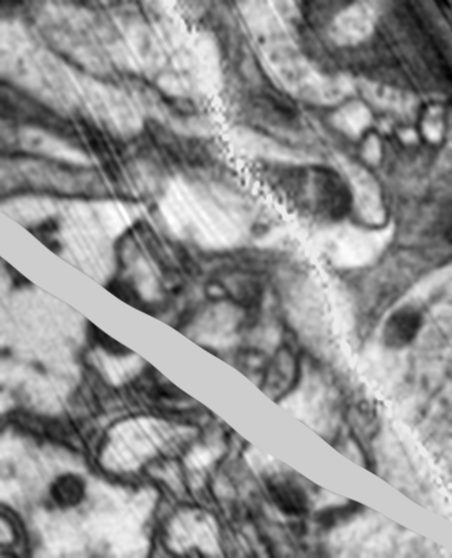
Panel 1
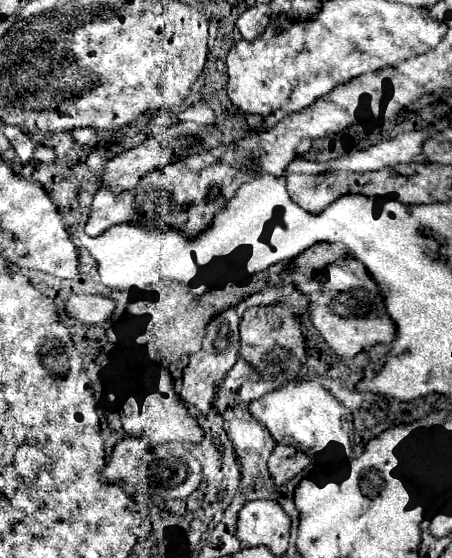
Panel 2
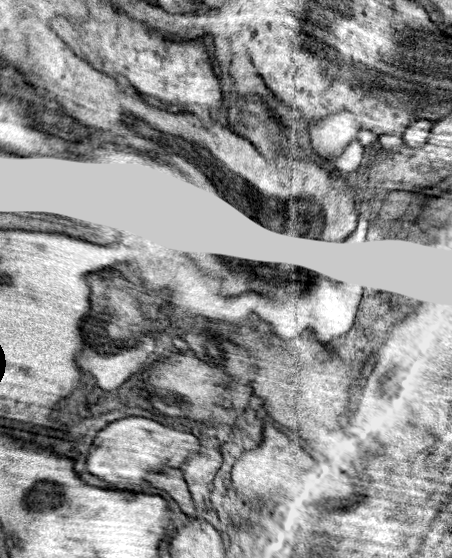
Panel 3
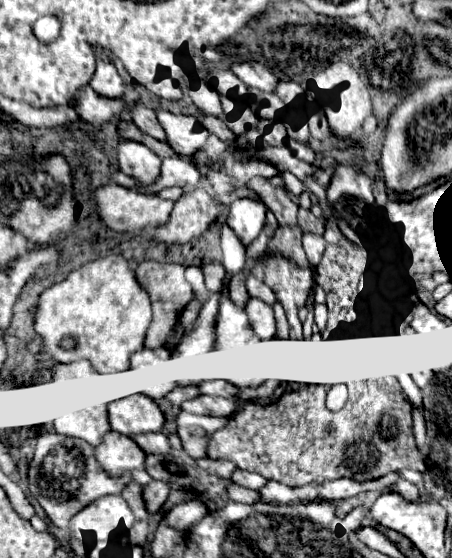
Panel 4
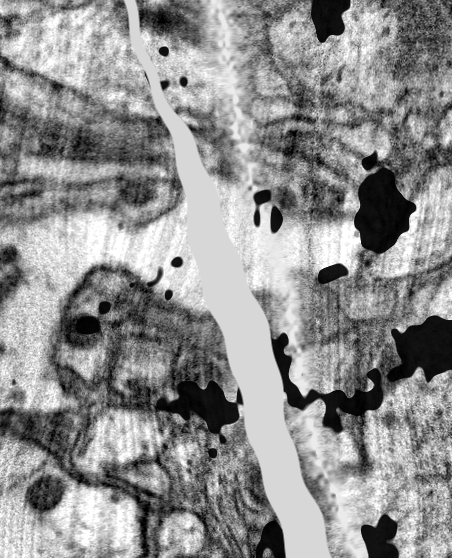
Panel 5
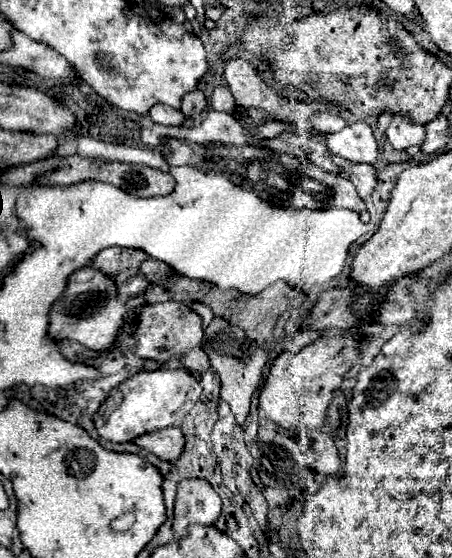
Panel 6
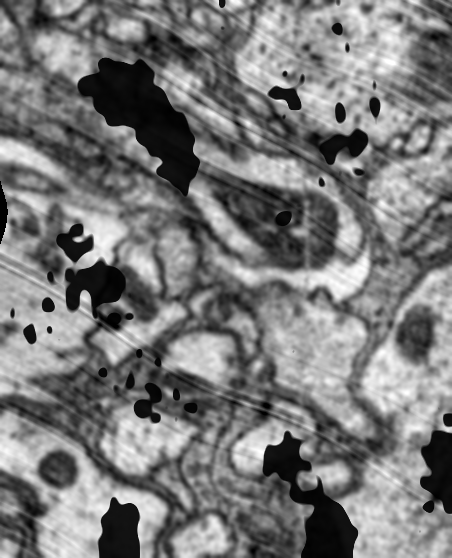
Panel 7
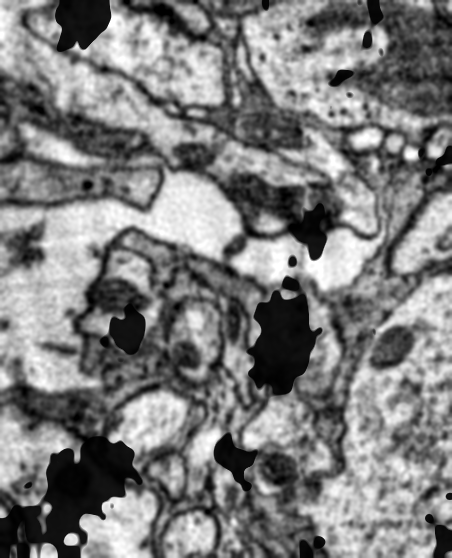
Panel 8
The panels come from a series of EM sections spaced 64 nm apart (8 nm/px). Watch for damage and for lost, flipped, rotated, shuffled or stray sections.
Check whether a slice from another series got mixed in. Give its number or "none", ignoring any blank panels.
4

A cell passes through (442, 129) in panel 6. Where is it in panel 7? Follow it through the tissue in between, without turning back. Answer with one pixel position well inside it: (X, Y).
(420, 138)

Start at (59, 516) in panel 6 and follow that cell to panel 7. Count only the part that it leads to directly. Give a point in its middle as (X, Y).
(92, 521)

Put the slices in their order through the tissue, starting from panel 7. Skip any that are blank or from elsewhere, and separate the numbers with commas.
7, 3, 1, 8, 2, 5, 6

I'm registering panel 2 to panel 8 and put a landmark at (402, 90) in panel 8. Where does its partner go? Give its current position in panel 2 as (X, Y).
(57, 92)

